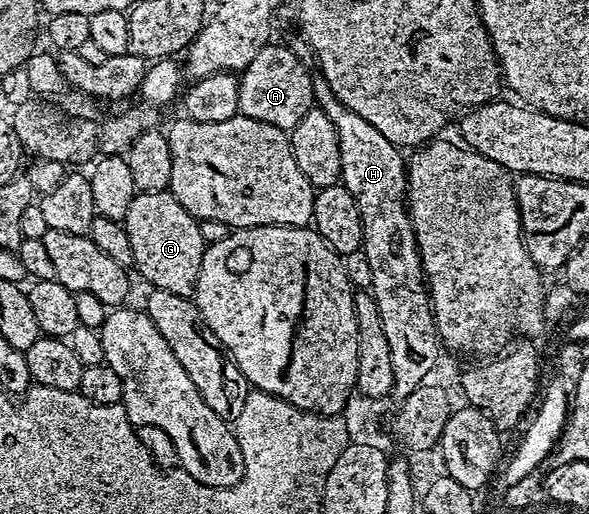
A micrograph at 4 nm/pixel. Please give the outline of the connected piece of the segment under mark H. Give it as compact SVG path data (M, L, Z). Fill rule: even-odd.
M321 75L313 76L313 99L316 107L322 108L331 118L335 126L335 134L339 138L339 166L341 167L340 183L355 198L355 206L359 206L359 218L363 226L363 257L369 263L369 293L377 308L383 325L383 334L387 337L387 344L391 353L391 368L394 389L402 390L402 395L409 395L421 383L424 383L431 368L437 362L441 346L436 332L432 305L429 303L427 277L421 269L421 252L417 249L417 236L413 233L413 221L409 218L407 207L407 160L402 149L387 142L371 122L366 122L355 114L327 86Z

